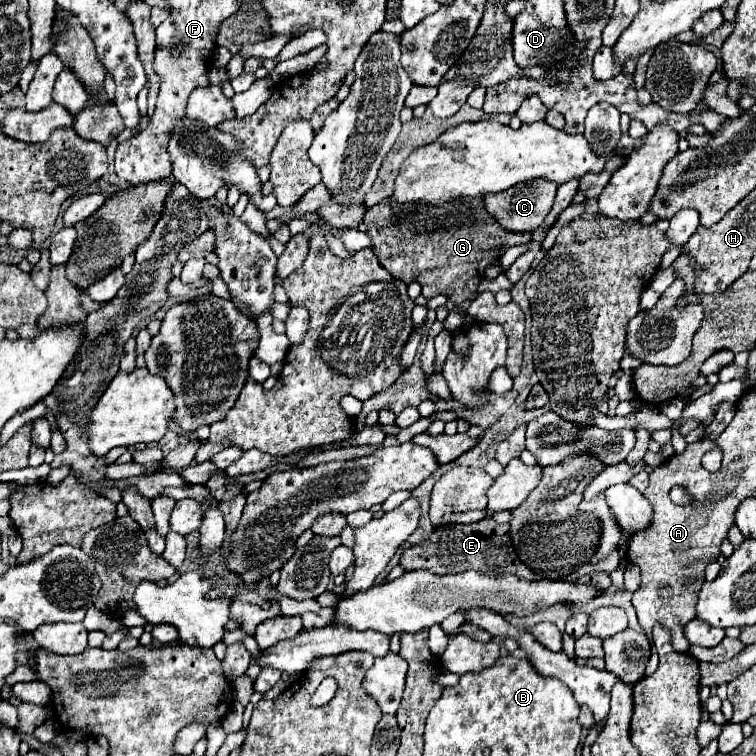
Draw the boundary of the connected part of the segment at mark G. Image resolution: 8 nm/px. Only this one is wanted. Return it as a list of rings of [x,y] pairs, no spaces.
[[[391,197],[383,199],[381,203],[369,207],[365,211],[365,217],[361,219],[359,231],[367,233],[373,241],[371,249],[381,261],[381,265],[397,279],[411,283],[417,281],[423,287],[423,295],[435,297],[435,295],[447,295],[455,305],[473,301],[477,295],[477,285],[485,277],[485,269],[495,263],[509,247],[515,245],[529,245],[531,233],[513,233],[503,229],[485,209],[483,197],[459,197],[449,201],[447,205],[417,205],[417,203],[401,203],[393,205]]]

